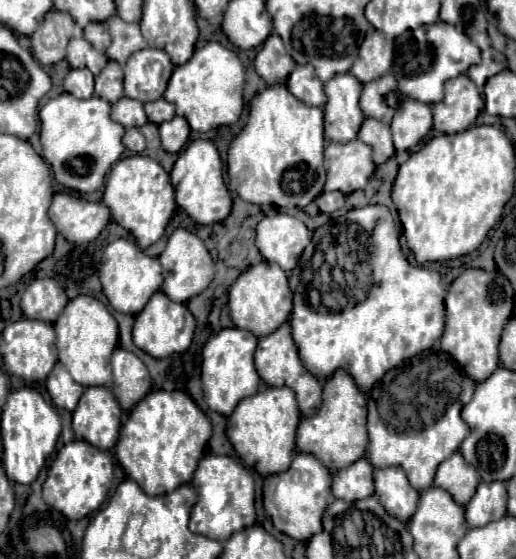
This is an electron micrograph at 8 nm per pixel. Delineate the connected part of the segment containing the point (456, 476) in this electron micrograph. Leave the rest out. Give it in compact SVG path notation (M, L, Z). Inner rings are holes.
M454 452L448 460L444 460L438 466L434 478L434 486L448 490L454 496L454 502L460 506L466 506L470 502L478 482L480 476L476 474L476 470L472 470L472 466L468 466L468 462L464 462L460 452Z

